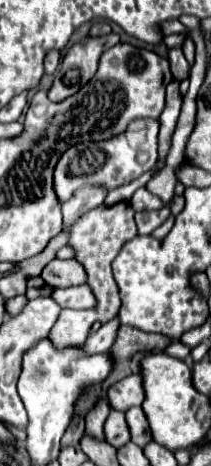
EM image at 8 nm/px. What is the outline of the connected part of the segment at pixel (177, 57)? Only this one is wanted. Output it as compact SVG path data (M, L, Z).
M173 47L173 49L169 49L168 60L171 73L173 73L173 77L175 77L175 79L179 79L179 81L183 81L183 79L189 79L191 65L187 63L187 59L185 59L185 55L183 55L183 51L181 51L179 47Z

